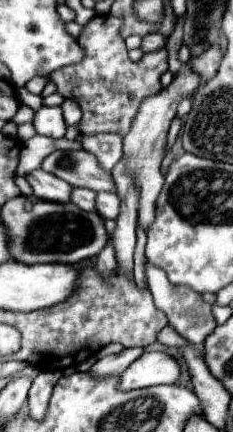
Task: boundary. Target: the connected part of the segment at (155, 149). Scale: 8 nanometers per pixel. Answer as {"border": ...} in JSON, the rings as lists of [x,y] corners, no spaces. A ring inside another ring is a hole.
{"border":[[[183,64],[183,68],[175,74],[173,78],[173,84],[163,88],[161,92],[145,98],[139,106],[139,112],[137,116],[133,118],[133,124],[131,124],[131,130],[129,134],[125,136],[125,142],[123,142],[123,156],[129,160],[129,170],[131,174],[135,176],[135,182],[139,186],[139,192],[141,192],[141,200],[139,200],[139,224],[147,230],[149,224],[153,222],[153,214],[155,214],[155,200],[161,192],[161,186],[163,186],[163,174],[159,170],[161,166],[161,160],[165,156],[165,138],[167,138],[167,130],[171,126],[171,120],[175,118],[175,112],[177,112],[177,106],[179,102],[185,98],[185,96],[191,96],[197,86],[201,84],[201,76],[197,76],[197,72],[193,72],[191,64]]]}

